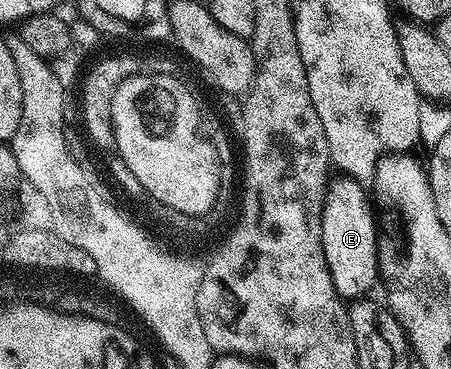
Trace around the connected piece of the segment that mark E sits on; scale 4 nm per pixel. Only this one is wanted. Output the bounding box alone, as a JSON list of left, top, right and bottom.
[323,176,379,300]

